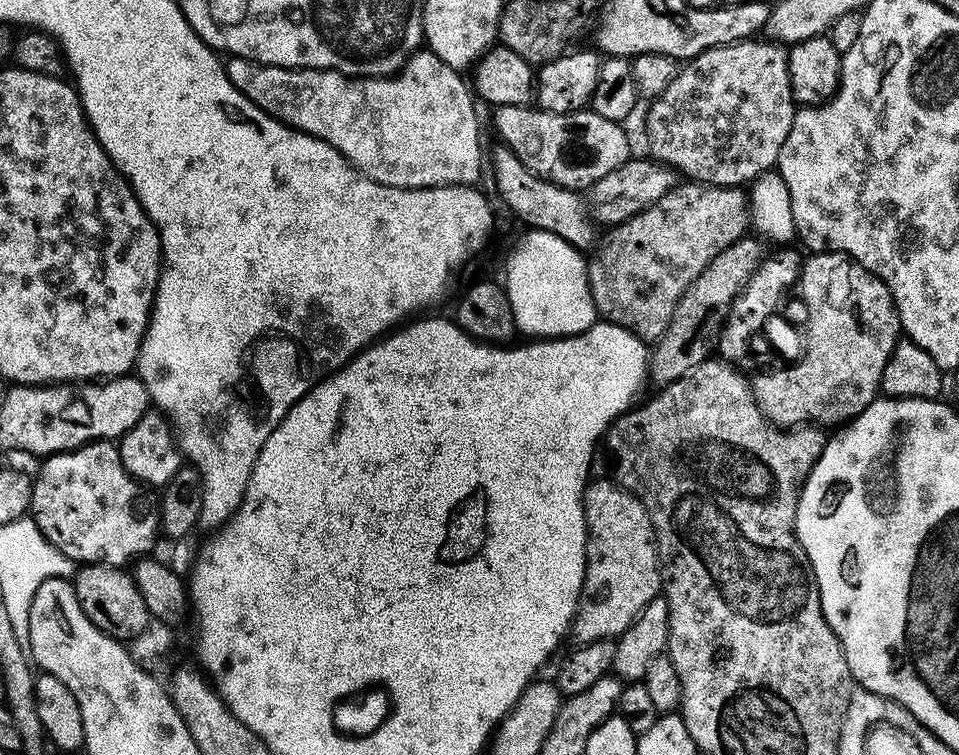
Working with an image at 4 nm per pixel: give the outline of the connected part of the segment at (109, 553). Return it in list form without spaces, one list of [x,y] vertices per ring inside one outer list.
[[[92,440],[89,444],[84,444],[80,448],[73,448],[71,452],[53,452],[51,456],[43,457],[39,461],[40,469],[34,472],[32,482],[32,506],[30,509],[30,517],[37,524],[38,530],[52,543],[58,551],[66,558],[72,560],[73,565],[81,566],[85,564],[108,564],[110,567],[123,569],[125,566],[131,565],[137,558],[151,553],[153,550],[152,543],[155,542],[156,536],[160,532],[159,517],[155,511],[144,511],[142,515],[136,515],[134,508],[138,490],[140,490],[138,481],[129,474],[122,466],[122,458],[120,457],[119,447],[110,440]]]

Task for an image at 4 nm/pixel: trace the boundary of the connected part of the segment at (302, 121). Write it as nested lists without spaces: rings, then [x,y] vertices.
[[[417,50],[394,76],[343,76],[321,68],[283,68],[257,64],[241,56],[227,61],[230,82],[266,114],[338,150],[362,175],[395,188],[441,188],[444,184],[472,186],[481,179],[480,126],[469,81],[442,58]]]

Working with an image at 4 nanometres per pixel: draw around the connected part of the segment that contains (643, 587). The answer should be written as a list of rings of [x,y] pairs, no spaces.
[[[611,479],[593,480],[584,490],[584,521],[588,523],[584,590],[570,629],[571,639],[576,639],[577,645],[616,640],[635,622],[638,614],[642,614],[644,607],[662,592],[662,560],[656,547],[656,534],[642,501]]]

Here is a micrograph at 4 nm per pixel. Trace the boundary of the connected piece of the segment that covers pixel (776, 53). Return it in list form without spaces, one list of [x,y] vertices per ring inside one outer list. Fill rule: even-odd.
[[[753,38],[750,40],[740,40],[737,44],[727,44],[706,50],[702,54],[695,56],[693,60],[687,61],[677,71],[674,82],[666,86],[666,90],[661,96],[655,97],[648,108],[648,121],[644,124],[644,132],[648,135],[648,148],[651,159],[668,164],[675,168],[681,177],[692,182],[702,184],[717,184],[723,188],[735,188],[747,185],[755,181],[756,177],[773,171],[776,168],[776,159],[782,150],[782,142],[786,142],[786,134],[790,134],[790,126],[794,122],[794,114],[797,110],[796,99],[792,97],[790,90],[790,74],[788,73],[788,48],[783,44],[775,43],[767,38]]]

